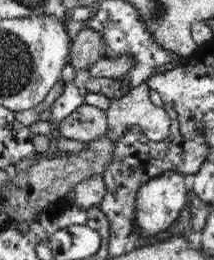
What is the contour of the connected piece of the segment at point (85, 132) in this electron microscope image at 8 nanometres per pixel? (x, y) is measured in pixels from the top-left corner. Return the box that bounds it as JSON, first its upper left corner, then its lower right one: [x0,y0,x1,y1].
[58,102,106,143]

